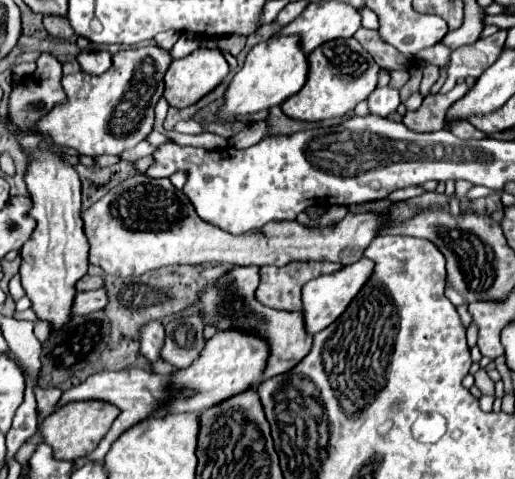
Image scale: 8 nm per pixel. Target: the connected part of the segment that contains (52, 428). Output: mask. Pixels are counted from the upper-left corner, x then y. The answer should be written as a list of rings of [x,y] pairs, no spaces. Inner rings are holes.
[[[96,400],[96,402],[70,402],[66,406],[54,410],[50,416],[46,416],[38,428],[40,428],[44,442],[48,446],[52,446],[56,460],[76,460],[76,458],[90,454],[98,446],[98,442],[106,436],[106,432],[110,430],[116,416],[118,416],[116,408],[112,408],[110,404],[104,404],[100,400]]]

